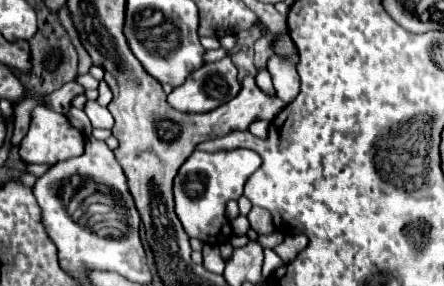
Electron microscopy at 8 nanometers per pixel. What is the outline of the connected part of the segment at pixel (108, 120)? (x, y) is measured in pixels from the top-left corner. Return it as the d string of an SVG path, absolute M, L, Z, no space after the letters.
M88 100L86 106L84 106L84 112L90 118L90 122L92 122L94 128L108 128L110 130L114 126L110 110L104 108L104 106L100 106L96 100Z

